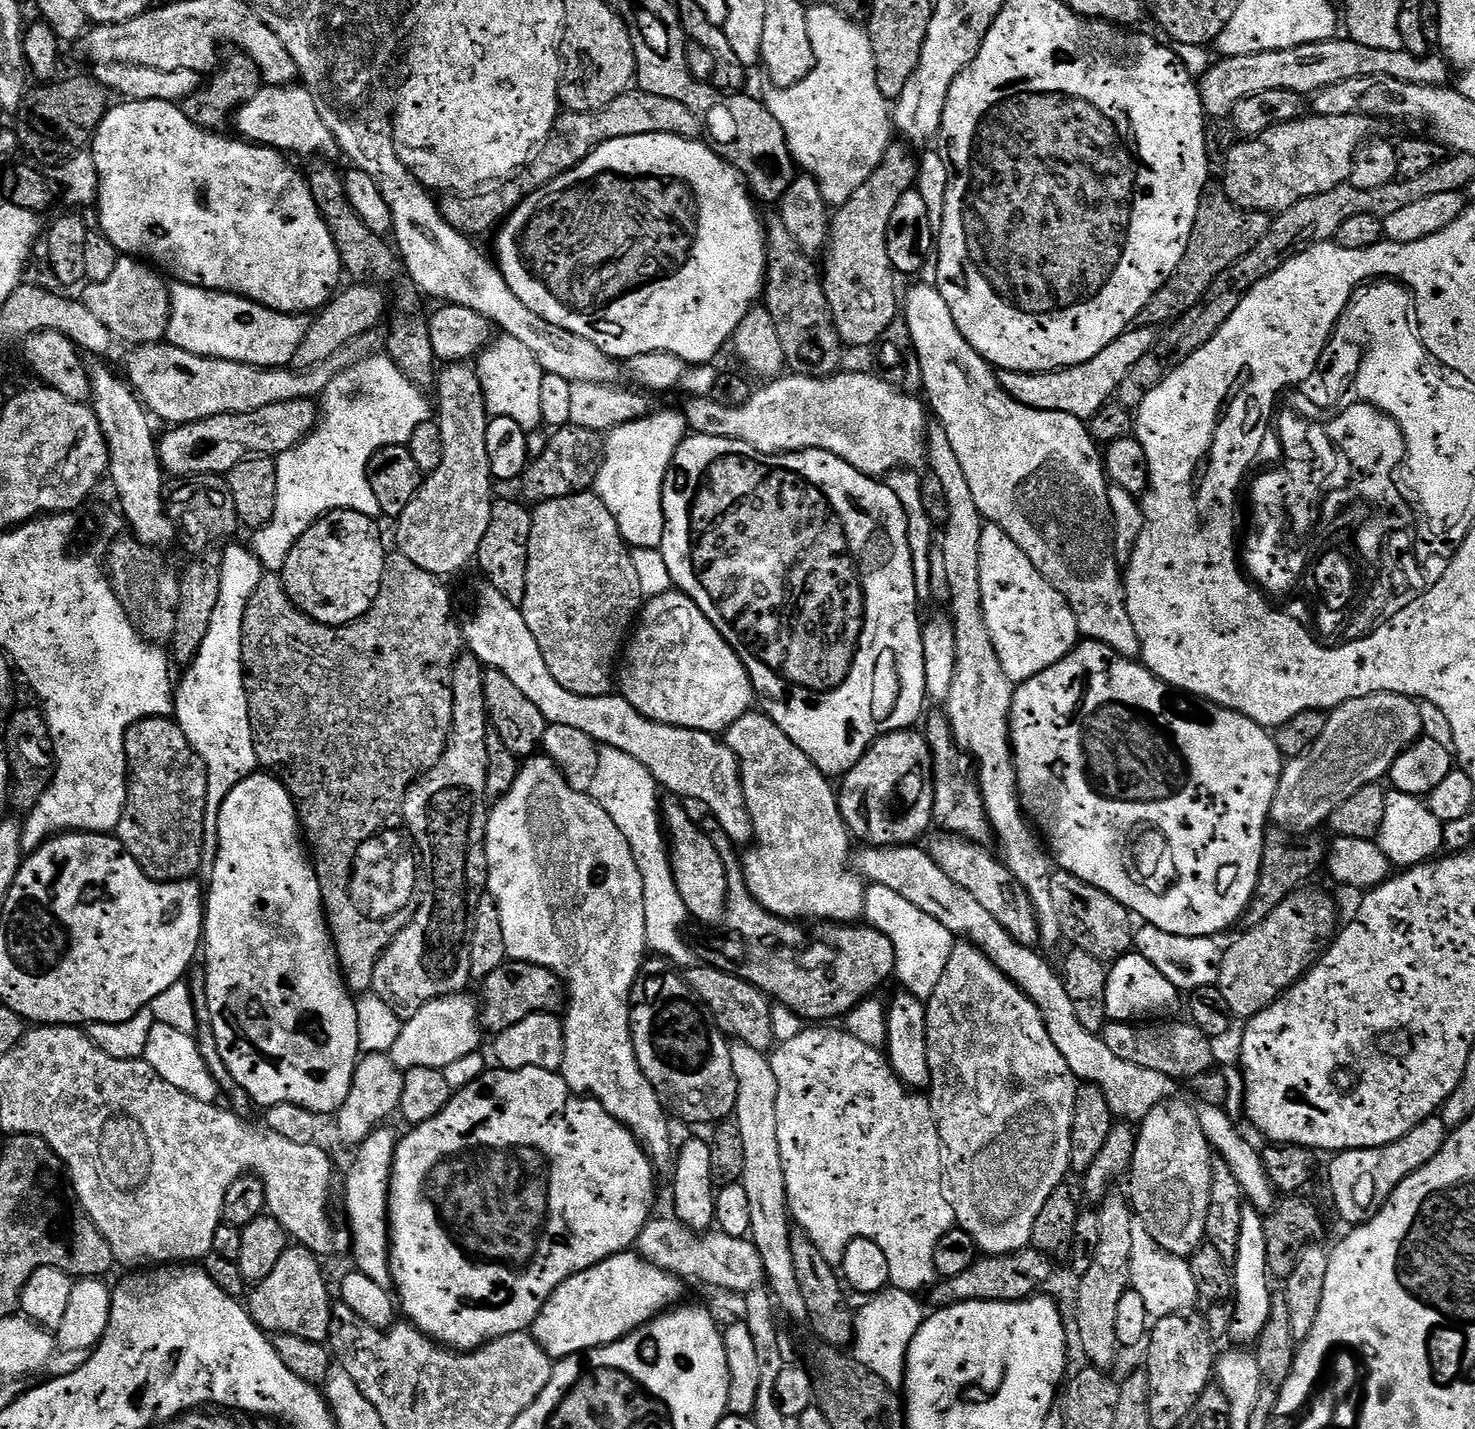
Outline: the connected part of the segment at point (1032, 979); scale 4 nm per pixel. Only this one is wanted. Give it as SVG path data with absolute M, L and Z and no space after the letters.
M864 846L859 850L861 852L857 856L855 853L854 856L854 871L857 876L867 881L869 885L877 884L878 886L886 886L887 889L894 890L902 898L906 898L906 901L910 902L911 905L916 906L918 910L922 910L925 914L930 914L931 918L936 918L946 930L952 932L954 937L963 938L967 943L973 944L975 948L979 948L984 953L984 956L990 958L990 962L1008 980L1014 981L1032 999L1034 1006L1042 1014L1044 1025L1054 1042L1054 1046L1058 1046L1058 1054L1062 1054L1062 1058L1066 1058L1066 1066L1070 1066L1070 1070L1075 1074L1077 1081L1093 1084L1102 1090L1113 1117L1119 1118L1124 1122L1140 1122L1156 1104L1164 1102L1173 1095L1172 1087L1174 1087L1174 1084L1169 1076L1158 1074L1158 1070L1146 1070L1142 1066L1134 1066L1134 1062L1122 1062L1122 1058L1118 1058L1118 1054L1111 1053L1110 1046L1106 1046L1097 1033L1087 1032L1082 1026L1082 1022L1078 1022L1078 1018L1074 1014L1074 1006L1070 1002L1070 994L1066 994L1066 986L1061 973L1057 969L1055 972L1035 952L1037 950L1035 947L1020 944L1013 936L1006 934L1006 930L1002 930L1002 926L998 926L998 918L994 918L994 914L989 914L967 890L962 890L962 886L958 886L958 882L946 878L946 874L942 874L942 870L935 864L932 857L928 855L923 847L873 848Z

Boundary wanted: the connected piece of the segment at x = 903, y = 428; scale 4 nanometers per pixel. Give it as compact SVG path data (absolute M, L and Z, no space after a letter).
M843 372L823 378L781 375L760 386L764 388L757 387L749 400L736 408L719 405L711 398L689 399L688 412L686 411L687 427L698 436L746 442L746 446L754 446L756 452L763 452L765 456L775 456L781 452L805 452L811 448L826 450L842 458L842 462L850 462L854 470L877 478L884 478L896 469L907 469L916 464L915 460L923 461L926 456L926 433L930 423L925 405L920 405L915 395L899 392L879 375Z

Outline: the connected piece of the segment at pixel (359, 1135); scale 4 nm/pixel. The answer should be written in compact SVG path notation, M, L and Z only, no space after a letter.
M373 1052L361 1055L351 1073L352 1085L348 1088L348 1097L343 1097L335 1113L336 1136L344 1144L360 1145L378 1126L385 1123L387 1116L396 1116L402 1102L404 1072L396 1067L391 1055Z

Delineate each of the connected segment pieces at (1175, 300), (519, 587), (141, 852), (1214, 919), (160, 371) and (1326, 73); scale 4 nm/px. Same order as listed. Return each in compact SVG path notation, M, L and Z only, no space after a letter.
M1209 187L1198 202L1198 218L1194 218L1194 230L1190 230L1190 242L1186 246L1186 254L1182 254L1182 262L1178 262L1178 270L1156 291L1140 311L1138 320L1144 326L1167 326L1173 320L1186 314L1210 290L1210 282L1226 270L1226 266L1234 266L1242 254L1250 254L1258 242L1266 235L1270 223L1269 213L1247 212L1234 202L1219 187Z
M497 499L491 508L490 524L479 546L476 559L485 581L494 586L502 598L519 607L526 592L526 562L528 561L528 544L533 513L527 507L519 510L512 500Z
M167 716L145 718L134 726L130 726L130 730L126 734L126 758L128 759L128 793L126 794L126 806L122 810L122 818L114 833L116 839L122 842L124 849L138 862L138 866L142 866L142 870L151 880L171 882L195 877L200 859L205 859L206 856L203 850L203 815L206 814L207 770L202 758L193 750L190 742L187 741L186 734L183 733L176 720Z
M1096 640L1077 643L1064 659L1019 685L1012 694L1008 726L1020 803L1024 806L1032 803L1048 815L1052 833L1046 844L1059 871L1074 874L1082 878L1082 882L1110 894L1110 898L1129 909L1133 917L1141 916L1143 923L1152 924L1166 934L1216 938L1219 932L1226 931L1235 920L1237 923L1243 917L1260 877L1264 833L1270 824L1272 799L1286 763L1269 729L1246 718L1246 714L1238 714L1211 700L1189 699L1185 693L1159 680L1143 663L1127 660Z
M373 330L362 334L357 340L342 346L338 354L326 358L326 362L303 370L255 368L252 364L212 360L209 356L190 354L167 342L133 347L129 351L132 353L124 360L124 368L128 371L126 379L132 391L157 421L165 420L168 426L193 424L211 416L250 414L271 404L319 397L335 376L347 373L360 361L381 351L382 336L378 333Z
M1350 38L1340 39L1303 44L1286 50L1255 52L1253 56L1217 59L1217 64L1210 65L1204 77L1198 80L1200 101L1205 113L1212 118L1228 118L1234 106L1238 106L1242 98L1250 98L1250 94L1263 94L1265 90L1290 90L1304 98L1350 78L1385 76L1398 78L1398 82L1434 88L1442 88L1449 83L1450 65L1443 55L1411 56L1408 50L1370 50L1370 46L1362 46Z

